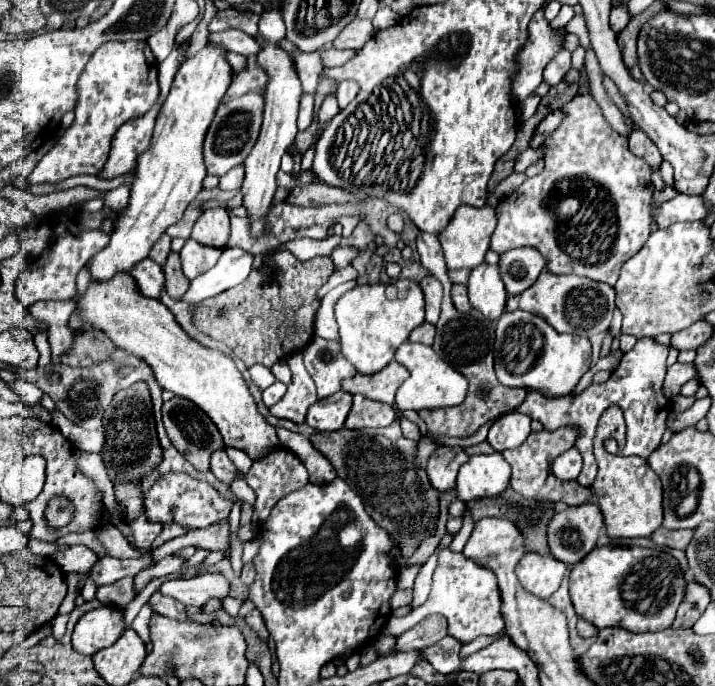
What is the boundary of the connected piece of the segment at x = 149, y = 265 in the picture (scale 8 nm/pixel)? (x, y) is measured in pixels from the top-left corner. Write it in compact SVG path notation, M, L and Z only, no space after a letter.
M152 258L144 260L144 264L140 264L140 268L134 268L132 278L142 296L160 300L162 290L164 290L164 278L160 276L160 266L154 264Z

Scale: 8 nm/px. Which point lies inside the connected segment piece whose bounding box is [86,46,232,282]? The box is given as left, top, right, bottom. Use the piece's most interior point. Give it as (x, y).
(169, 175)

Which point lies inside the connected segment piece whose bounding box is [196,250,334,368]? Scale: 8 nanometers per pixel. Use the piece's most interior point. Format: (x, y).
(262, 322)

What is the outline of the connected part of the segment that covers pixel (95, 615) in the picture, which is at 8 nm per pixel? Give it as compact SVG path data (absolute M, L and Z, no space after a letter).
M96 608L86 612L72 634L72 646L80 654L94 654L112 646L126 630L124 614L118 608Z

